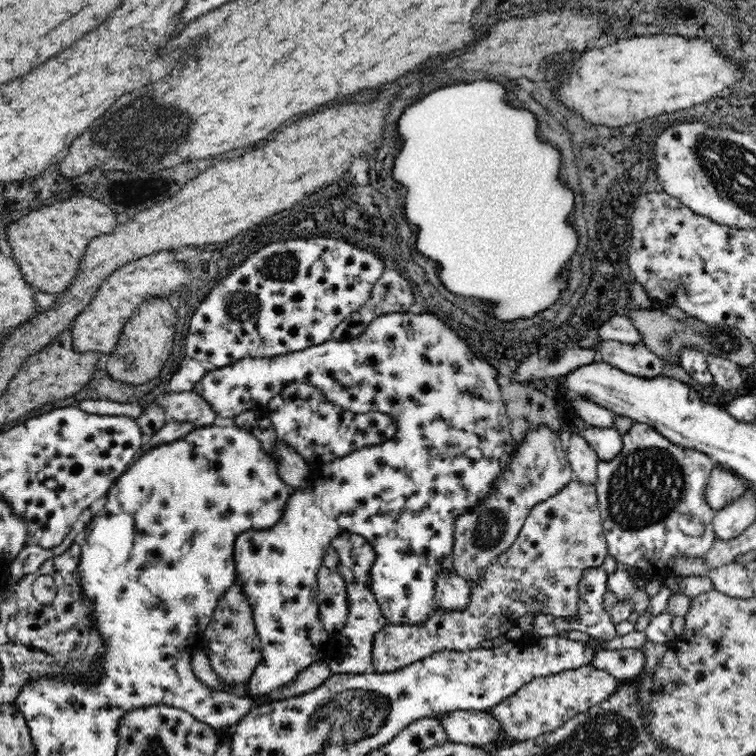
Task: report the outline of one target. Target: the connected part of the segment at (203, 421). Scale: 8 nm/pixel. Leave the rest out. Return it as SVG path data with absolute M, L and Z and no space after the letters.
M184 392L184 394L162 394L154 400L156 404L164 406L168 412L168 420L176 422L192 422L194 426L216 426L220 424L218 412L206 402L198 392Z

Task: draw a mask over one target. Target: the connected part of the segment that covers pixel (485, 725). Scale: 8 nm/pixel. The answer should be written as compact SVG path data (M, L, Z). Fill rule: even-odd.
M454 710L434 718L444 726L444 732L448 734L448 742L482 746L482 744L494 742L496 736L502 736L500 726L490 716L490 712Z

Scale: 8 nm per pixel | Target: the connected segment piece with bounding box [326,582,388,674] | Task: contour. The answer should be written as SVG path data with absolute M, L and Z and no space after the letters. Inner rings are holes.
M362 582L348 584L348 610L350 610L348 622L338 632L338 636L334 638L332 650L326 654L326 664L330 666L332 674L368 674L374 670L372 668L374 666L374 656L372 656L374 636L384 626L388 626L388 620L384 618L372 590Z

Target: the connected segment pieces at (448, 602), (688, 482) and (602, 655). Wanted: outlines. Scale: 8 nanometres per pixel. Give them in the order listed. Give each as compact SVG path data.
M444 570L438 572L438 578L436 578L438 608L448 612L456 612L456 610L464 612L468 608L470 598L472 598L472 588L466 578L458 576L456 572L454 574L448 574Z
M636 422L624 436L624 450L614 458L614 462L600 462L598 464L598 502L600 512L604 520L604 536L608 542L610 556L620 562L628 564L634 570L644 566L666 566L672 558L686 556L686 558L706 558L708 550L712 550L716 538L714 532L714 516L716 510L712 510L706 502L706 486L710 480L710 474L716 470L716 462L710 460L708 454L698 452L694 448L676 446L676 442L670 442L664 438L656 428L650 428L648 424Z
M634 648L632 650L598 650L594 652L590 666L616 676L620 682L626 682L642 672L646 660L648 658L638 648L636 650Z

